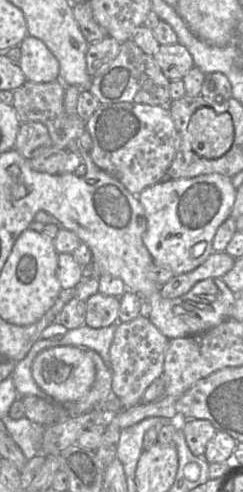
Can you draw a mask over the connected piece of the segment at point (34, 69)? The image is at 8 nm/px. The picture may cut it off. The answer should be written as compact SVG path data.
M27 35L19 47L19 66L28 81L48 83L60 80L59 62L43 41Z

